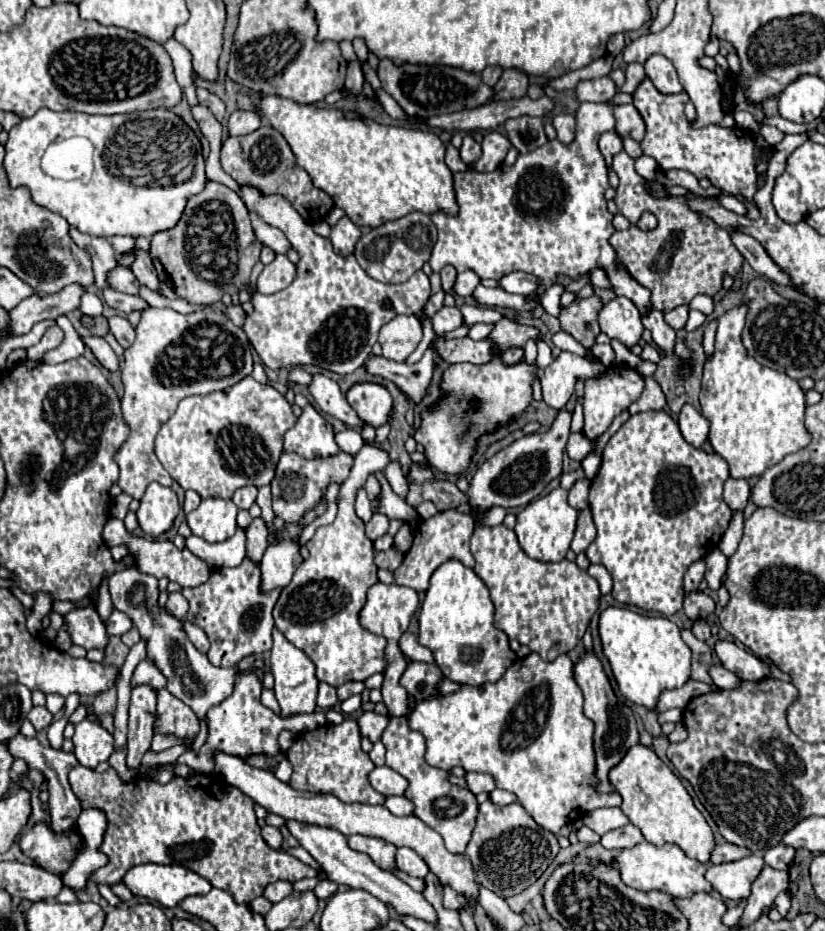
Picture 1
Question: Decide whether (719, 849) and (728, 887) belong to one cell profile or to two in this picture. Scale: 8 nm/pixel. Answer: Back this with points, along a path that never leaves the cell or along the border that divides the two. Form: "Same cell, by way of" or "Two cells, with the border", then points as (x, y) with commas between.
Two cells, with the border (709, 864), (723, 864), (724, 862), (733, 862), (734, 860), (744, 859), (746, 856), (749, 856), (753, 853)

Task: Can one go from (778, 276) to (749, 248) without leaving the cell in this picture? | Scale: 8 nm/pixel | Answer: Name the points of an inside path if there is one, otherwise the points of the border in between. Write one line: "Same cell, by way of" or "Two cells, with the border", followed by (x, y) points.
Same cell, by way of (763, 259)

